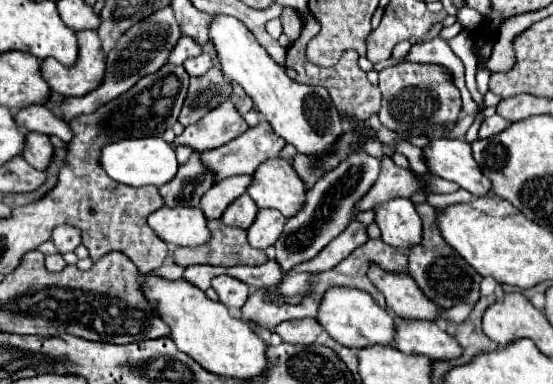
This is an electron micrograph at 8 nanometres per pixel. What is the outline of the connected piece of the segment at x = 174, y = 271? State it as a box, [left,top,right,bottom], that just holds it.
[152,250,185,281]

